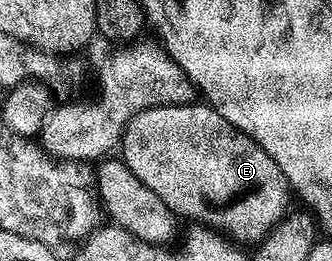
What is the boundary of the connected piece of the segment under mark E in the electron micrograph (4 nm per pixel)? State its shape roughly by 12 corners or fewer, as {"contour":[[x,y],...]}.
{"contour":[[204,101],[119,155],[174,215],[241,245],[290,210],[279,165]]}

